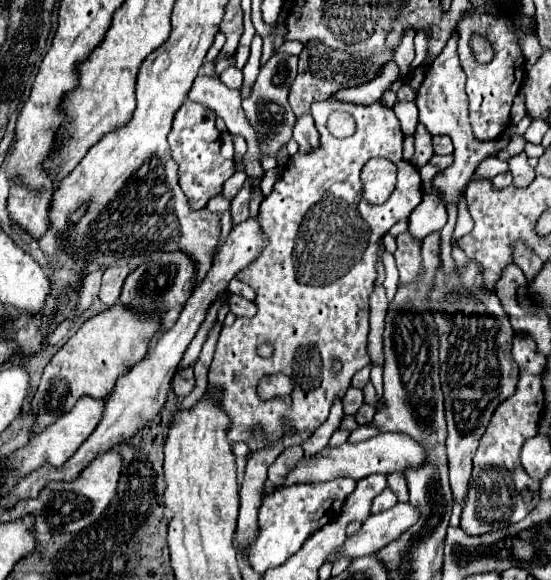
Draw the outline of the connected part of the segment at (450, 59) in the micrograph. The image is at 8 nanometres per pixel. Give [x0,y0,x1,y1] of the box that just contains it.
[417,34,509,200]

